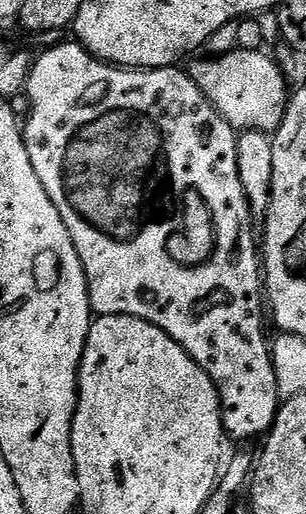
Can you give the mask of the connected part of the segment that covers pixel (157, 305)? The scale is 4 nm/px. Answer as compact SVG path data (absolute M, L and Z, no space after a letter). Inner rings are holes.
M76 42L57 44L49 48L38 60L32 61L29 79L25 81L24 93L29 96L30 112L23 120L25 145L31 158L31 166L35 166L35 174L39 174L39 182L43 182L43 190L51 202L55 202L55 210L59 210L59 218L63 218L63 226L67 226L67 234L71 234L71 242L79 254L79 262L85 271L85 281L89 287L89 307L97 316L134 316L140 320L159 326L189 357L211 378L215 390L221 399L221 425L225 427L225 436L233 440L253 440L264 437L273 427L279 407L277 395L277 379L273 369L271 344L265 341L265 328L261 325L261 308L263 312L263 264L259 259L259 240L253 237L255 221L247 194L243 194L243 182L239 182L239 158L237 157L238 129L231 127L221 117L219 110L199 90L188 71L180 72L180 67L171 68L118 68L92 56ZM169 184L173 187L174 197L180 198L186 192L198 192L207 202L212 217L215 218L215 238L217 246L213 255L195 268L184 268L171 263L167 258L165 243L170 233L169 212L165 207L169 204Z

